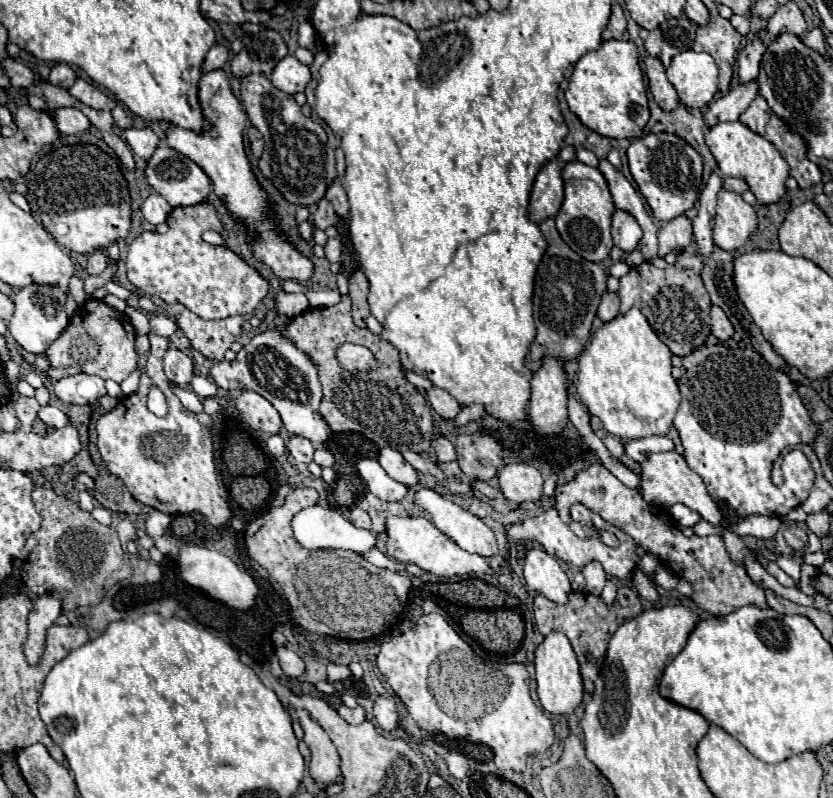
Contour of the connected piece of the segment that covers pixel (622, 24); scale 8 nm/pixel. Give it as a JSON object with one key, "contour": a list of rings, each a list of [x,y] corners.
{"contour":[[[618,3],[612,5],[612,15],[610,15],[610,21],[608,21],[608,27],[604,29],[602,33],[602,39],[622,39],[626,31],[626,17],[624,17],[624,11]]]}

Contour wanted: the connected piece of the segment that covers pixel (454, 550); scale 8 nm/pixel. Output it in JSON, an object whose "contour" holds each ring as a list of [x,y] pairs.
{"contour":[[[390,517],[386,523],[386,533],[388,533],[388,543],[386,543],[386,553],[394,557],[400,563],[414,563],[420,569],[434,573],[438,577],[462,577],[470,573],[498,573],[500,565],[506,561],[502,553],[494,557],[482,557],[476,553],[466,553],[462,551],[454,541],[444,537],[432,521],[426,517]]]}

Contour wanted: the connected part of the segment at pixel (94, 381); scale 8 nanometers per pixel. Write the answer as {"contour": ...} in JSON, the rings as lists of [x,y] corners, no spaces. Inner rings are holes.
{"contour":[[[78,373],[72,377],[64,377],[54,383],[54,393],[64,403],[98,403],[102,395],[106,395],[104,379],[96,375]]]}

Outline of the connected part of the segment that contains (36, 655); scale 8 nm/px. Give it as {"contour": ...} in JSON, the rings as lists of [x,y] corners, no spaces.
{"contour":[[[44,595],[34,601],[28,615],[28,645],[24,647],[28,661],[32,665],[40,659],[40,649],[44,649],[44,637],[48,627],[56,623],[60,615],[60,599],[56,595]]]}

